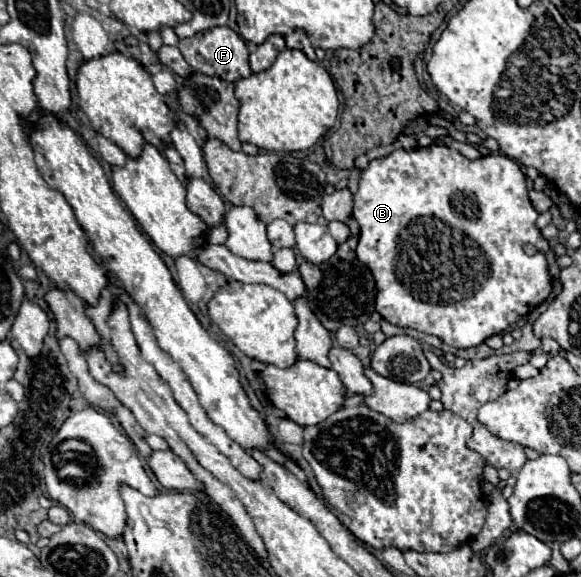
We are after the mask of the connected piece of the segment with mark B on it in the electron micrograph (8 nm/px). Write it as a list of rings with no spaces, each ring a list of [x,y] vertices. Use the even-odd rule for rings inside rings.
[[[431,144],[427,148],[417,148],[417,150],[395,150],[387,158],[381,160],[371,160],[367,170],[363,170],[361,180],[359,180],[359,190],[353,198],[353,210],[351,218],[359,224],[359,244],[357,244],[357,260],[371,270],[375,286],[377,286],[377,312],[391,324],[403,326],[403,328],[415,328],[425,334],[435,334],[439,336],[445,344],[453,348],[473,348],[481,342],[485,342],[489,336],[495,336],[503,330],[507,330],[513,322],[517,322],[521,316],[529,314],[533,308],[537,308],[543,300],[549,298],[551,294],[551,276],[545,260],[545,252],[549,250],[549,242],[541,238],[541,232],[535,228],[537,220],[537,210],[531,206],[531,200],[527,196],[527,186],[525,186],[525,176],[519,168],[517,162],[513,162],[505,154],[491,154],[491,156],[481,156],[477,160],[469,160],[457,150],[451,150],[441,144]],[[531,244],[537,248],[533,256],[525,254],[523,246]]]

